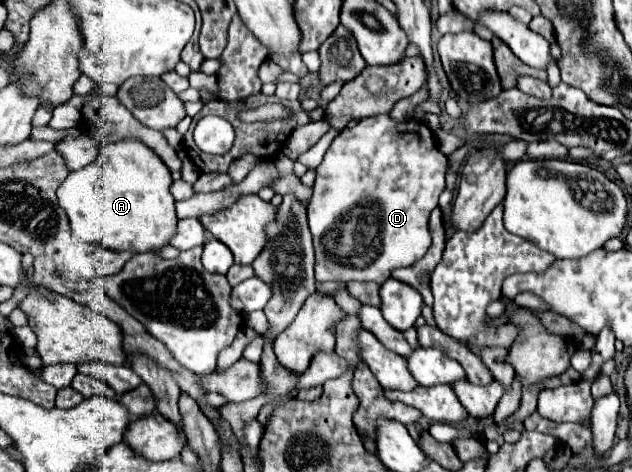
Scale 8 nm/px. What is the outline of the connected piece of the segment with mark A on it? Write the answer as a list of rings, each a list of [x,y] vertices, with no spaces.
[[[123,140],[115,144],[103,144],[99,156],[81,168],[79,172],[71,172],[57,190],[57,200],[61,208],[65,208],[73,234],[89,244],[101,244],[113,252],[131,252],[157,254],[159,248],[167,246],[177,232],[177,214],[175,200],[169,192],[171,172],[167,172],[165,164],[139,140]]]

